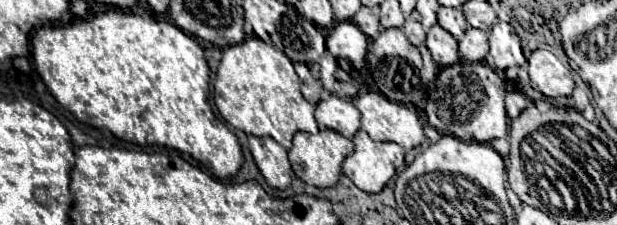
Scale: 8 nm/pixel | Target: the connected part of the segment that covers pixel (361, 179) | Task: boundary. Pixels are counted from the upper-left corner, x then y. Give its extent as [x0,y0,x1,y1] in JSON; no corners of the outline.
[343,130,403,192]

